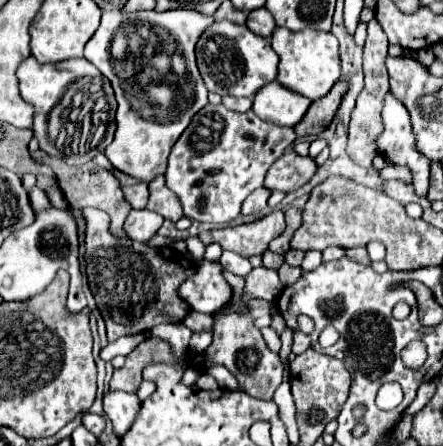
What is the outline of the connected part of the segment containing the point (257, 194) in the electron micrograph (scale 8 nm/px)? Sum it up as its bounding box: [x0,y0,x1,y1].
[241,188,271,214]

